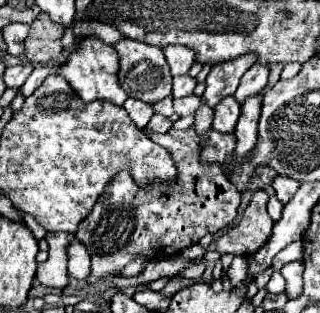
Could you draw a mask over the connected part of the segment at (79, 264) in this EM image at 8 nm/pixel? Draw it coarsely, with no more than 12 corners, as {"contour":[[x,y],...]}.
{"contour":[[79,241],[69,247],[69,275],[91,277],[91,255]]}

